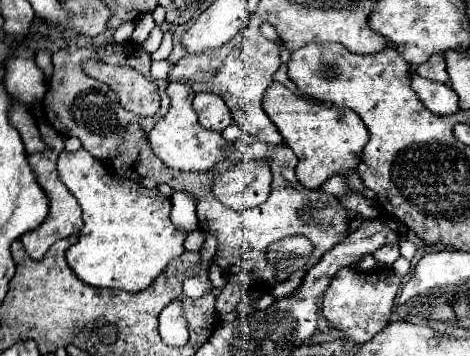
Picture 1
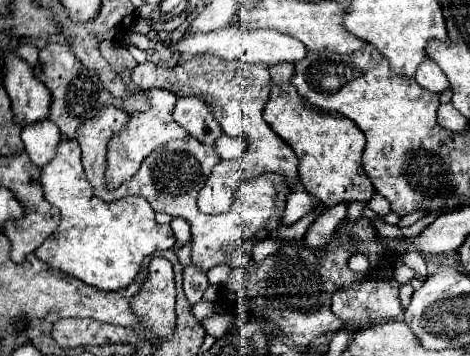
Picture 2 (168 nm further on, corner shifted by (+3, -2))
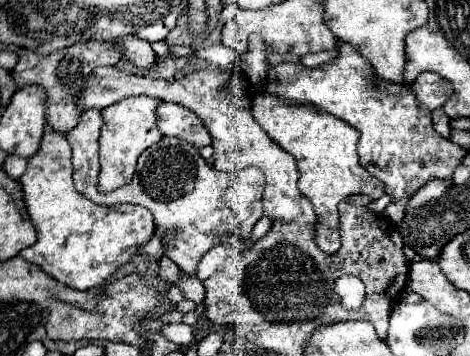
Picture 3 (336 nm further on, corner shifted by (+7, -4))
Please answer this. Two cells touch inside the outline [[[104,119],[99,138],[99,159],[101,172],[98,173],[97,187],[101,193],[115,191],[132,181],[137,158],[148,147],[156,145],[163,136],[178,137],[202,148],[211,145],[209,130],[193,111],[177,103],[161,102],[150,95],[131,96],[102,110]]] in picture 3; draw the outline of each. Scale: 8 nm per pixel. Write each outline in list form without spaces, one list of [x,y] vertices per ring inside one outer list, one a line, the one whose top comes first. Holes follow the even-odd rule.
[[[150,95],[131,96],[102,110],[104,119],[99,138],[99,159],[101,172],[98,173],[97,187],[101,193],[115,191],[132,181],[137,158],[148,147],[156,145],[164,136],[157,128],[157,107],[161,100]]]
[[[163,101],[156,111],[157,128],[164,136],[178,137],[202,148],[211,145],[209,130],[193,111],[177,103]]]

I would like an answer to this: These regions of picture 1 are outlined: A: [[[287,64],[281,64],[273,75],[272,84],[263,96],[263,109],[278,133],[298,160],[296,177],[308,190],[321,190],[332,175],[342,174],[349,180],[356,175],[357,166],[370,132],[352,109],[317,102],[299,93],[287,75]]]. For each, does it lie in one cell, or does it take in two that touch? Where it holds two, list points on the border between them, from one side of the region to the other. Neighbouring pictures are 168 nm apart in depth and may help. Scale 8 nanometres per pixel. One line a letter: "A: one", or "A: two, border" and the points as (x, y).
A: one

